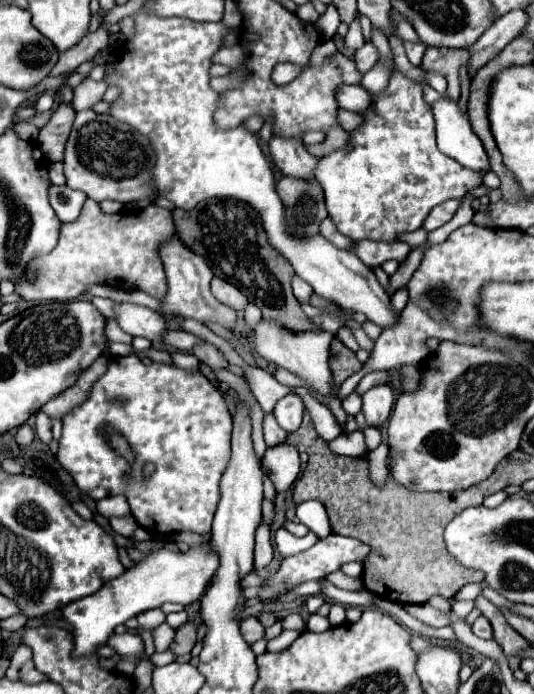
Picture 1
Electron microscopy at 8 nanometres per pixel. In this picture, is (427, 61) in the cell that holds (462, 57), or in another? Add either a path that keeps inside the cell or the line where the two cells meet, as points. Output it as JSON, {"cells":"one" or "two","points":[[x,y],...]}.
{"cells":"one","points":[[430,65]]}

